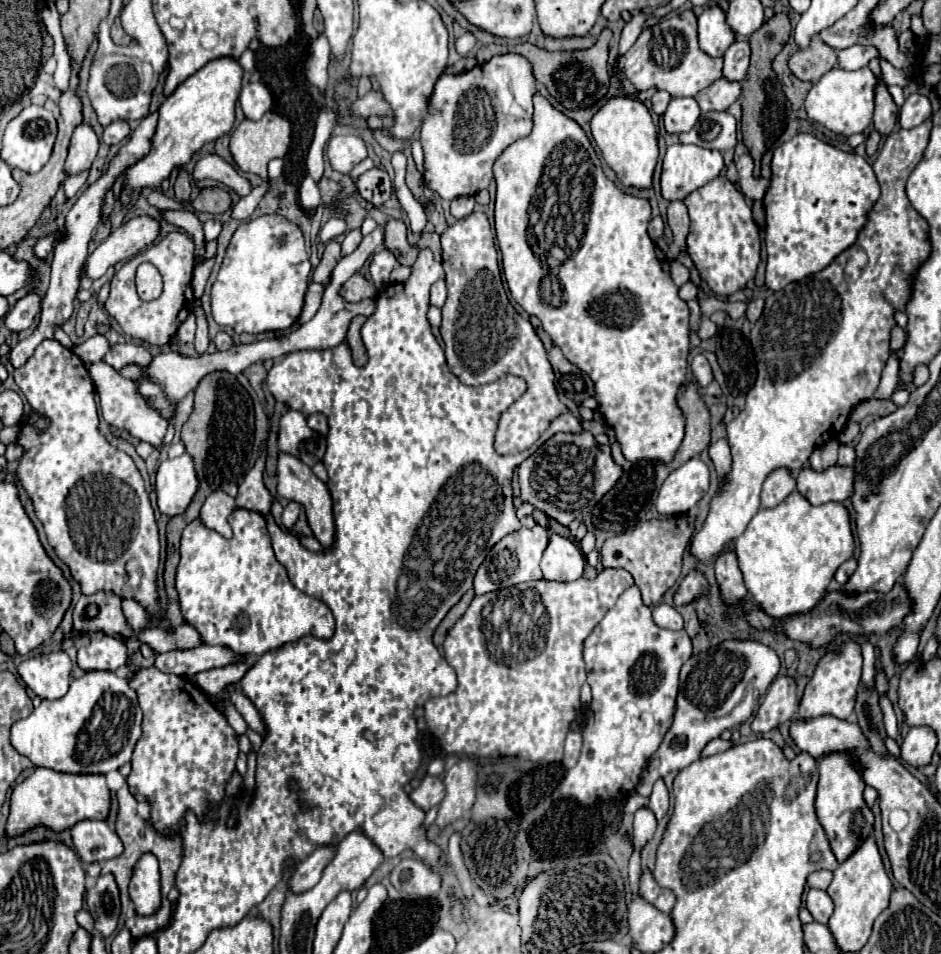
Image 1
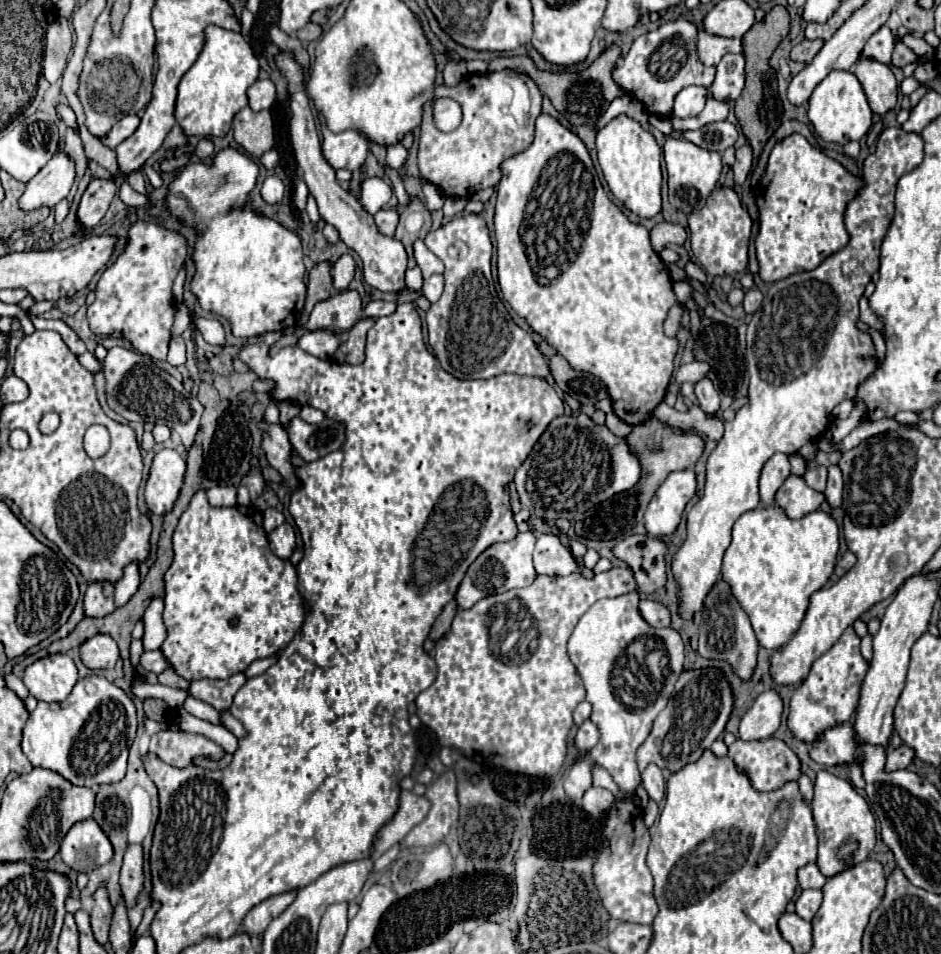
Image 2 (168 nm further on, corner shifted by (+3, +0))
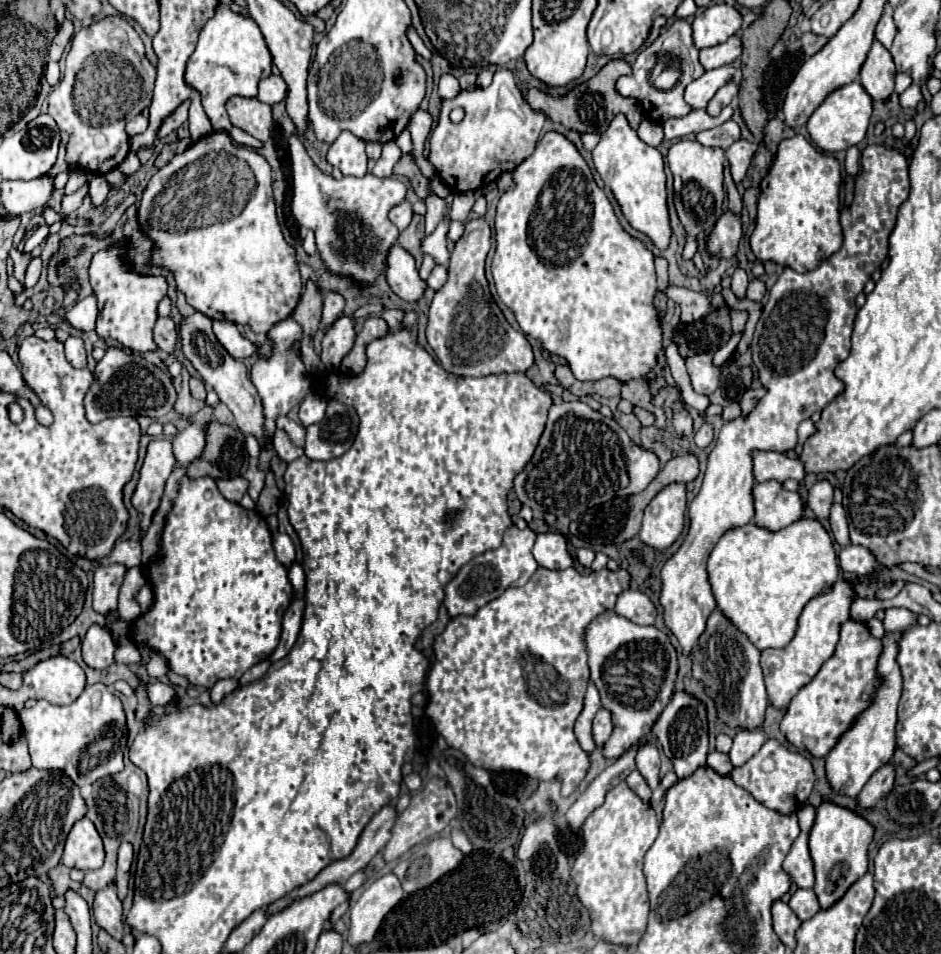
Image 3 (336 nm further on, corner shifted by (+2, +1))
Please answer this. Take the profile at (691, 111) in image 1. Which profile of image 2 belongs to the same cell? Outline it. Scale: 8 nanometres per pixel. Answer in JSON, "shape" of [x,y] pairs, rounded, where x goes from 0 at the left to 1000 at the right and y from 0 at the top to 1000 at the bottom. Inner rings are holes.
{"shape":[[[734,89],[728,91],[719,102],[717,102],[717,110],[715,110],[715,123],[739,123],[741,118],[747,116],[749,112],[749,104],[753,100],[751,91],[745,89]]]}

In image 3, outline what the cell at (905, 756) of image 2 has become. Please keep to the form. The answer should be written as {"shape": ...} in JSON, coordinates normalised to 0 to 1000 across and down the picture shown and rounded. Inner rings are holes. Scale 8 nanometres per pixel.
{"shape":[[[942,801],[937,805],[933,805],[925,820],[916,826],[916,830],[912,832],[912,841],[918,847],[929,847],[929,843],[933,843],[950,824],[950,816],[952,816],[952,805],[950,801]]]}

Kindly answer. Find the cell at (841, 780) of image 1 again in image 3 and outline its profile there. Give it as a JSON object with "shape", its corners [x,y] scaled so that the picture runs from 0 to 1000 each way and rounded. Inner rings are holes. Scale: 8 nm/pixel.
{"shape":[[[874,839],[867,847],[867,860],[861,870],[861,897],[865,901],[867,929],[865,935],[871,943],[871,952],[884,950],[895,937],[922,912],[922,887],[929,878],[929,866],[897,845]]]}

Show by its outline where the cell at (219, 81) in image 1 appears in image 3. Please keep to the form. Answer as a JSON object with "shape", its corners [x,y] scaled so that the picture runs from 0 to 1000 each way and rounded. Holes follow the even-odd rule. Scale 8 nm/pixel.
{"shape":[[[234,4],[232,10],[230,10],[230,17],[225,17],[217,25],[217,29],[213,34],[213,40],[210,40],[210,46],[208,46],[208,52],[204,55],[204,59],[200,63],[198,88],[213,99],[217,117],[221,119],[221,124],[225,128],[225,134],[230,138],[244,138],[247,130],[244,130],[244,124],[242,124],[242,117],[240,117],[240,107],[244,103],[249,103],[249,101],[270,103],[274,99],[274,86],[278,82],[283,82],[287,78],[287,73],[289,73],[289,59],[285,55],[285,48],[283,48],[283,44],[278,40],[278,34],[276,34],[274,25],[268,19],[253,17],[242,6]]]}

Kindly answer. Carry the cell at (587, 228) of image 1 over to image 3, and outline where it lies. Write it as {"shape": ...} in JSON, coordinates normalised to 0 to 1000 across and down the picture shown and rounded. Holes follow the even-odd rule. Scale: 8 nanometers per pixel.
{"shape":[[[580,138],[567,161],[546,180],[546,197],[533,201],[526,227],[527,266],[523,289],[531,314],[546,327],[555,348],[597,373],[614,398],[650,394],[659,400],[687,396],[704,367],[704,333],[695,321],[695,268],[680,249],[672,249],[657,233],[644,203],[633,195],[614,155],[595,138]]]}

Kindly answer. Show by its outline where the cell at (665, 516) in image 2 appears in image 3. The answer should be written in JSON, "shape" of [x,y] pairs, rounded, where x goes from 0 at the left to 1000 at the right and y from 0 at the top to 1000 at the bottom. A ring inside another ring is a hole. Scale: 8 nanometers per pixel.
{"shape":[[[714,505],[706,509],[687,530],[680,553],[680,566],[693,574],[710,574],[727,553],[729,507]]]}

